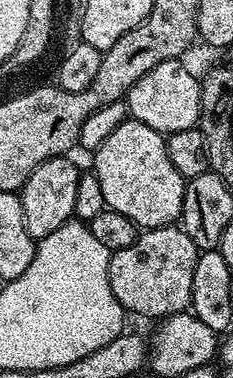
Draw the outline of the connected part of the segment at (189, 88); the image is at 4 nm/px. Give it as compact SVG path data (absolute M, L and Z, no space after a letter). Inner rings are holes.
M172 59L163 61L163 65L155 65L155 69L151 69L151 73L139 77L139 81L135 81L135 85L131 85L127 96L128 114L132 118L138 119L143 125L151 125L151 129L161 132L166 137L179 133L183 129L197 127L201 117L200 78L196 74L193 76L183 64L184 62Z

